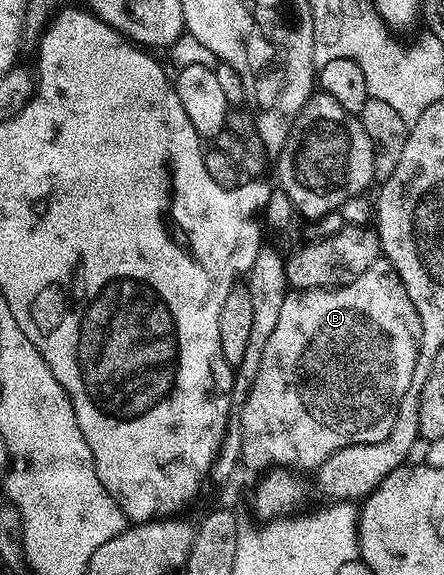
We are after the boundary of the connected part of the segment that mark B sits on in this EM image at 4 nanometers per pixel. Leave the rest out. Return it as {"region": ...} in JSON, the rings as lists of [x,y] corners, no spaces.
{"region":[[[382,257],[367,269],[355,281],[342,287],[315,287],[310,291],[290,290],[283,301],[283,309],[279,313],[279,322],[275,325],[271,337],[267,337],[267,349],[263,349],[263,359],[259,361],[259,371],[255,373],[255,381],[249,390],[249,396],[239,407],[241,421],[241,463],[249,466],[256,473],[265,473],[270,469],[294,469],[312,472],[322,467],[331,457],[331,453],[339,453],[351,445],[383,441],[387,433],[391,433],[391,425],[395,425],[395,417],[399,409],[399,401],[403,401],[403,393],[407,393],[407,385],[411,385],[411,373],[415,373],[417,353],[421,350],[421,322],[419,313],[415,313],[415,305],[411,305],[411,297],[407,297],[407,289],[388,259]]]}

